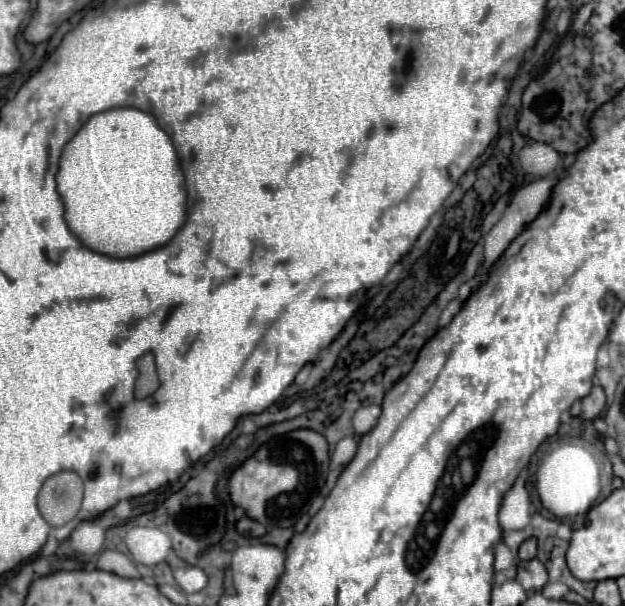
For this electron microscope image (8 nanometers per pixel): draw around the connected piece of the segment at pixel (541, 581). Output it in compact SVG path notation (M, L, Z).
M533 558L529 562L519 562L517 580L525 590L543 590L549 582L549 576L545 566L537 558Z

